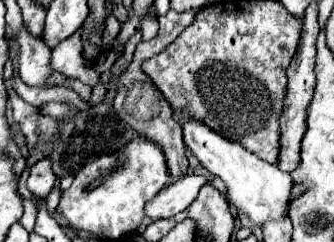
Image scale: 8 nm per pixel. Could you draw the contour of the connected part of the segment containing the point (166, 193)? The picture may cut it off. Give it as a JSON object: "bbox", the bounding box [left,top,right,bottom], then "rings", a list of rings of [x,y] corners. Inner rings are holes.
{"bbox":[145,174,207,222],"rings":[[[187,174],[175,182],[169,182],[155,196],[155,200],[149,200],[149,204],[145,204],[145,218],[155,222],[155,220],[171,218],[171,216],[183,212],[197,198],[197,194],[205,182],[207,180],[197,174]]]}

